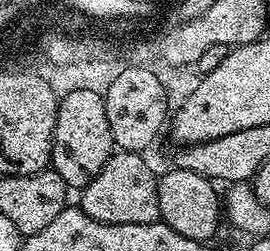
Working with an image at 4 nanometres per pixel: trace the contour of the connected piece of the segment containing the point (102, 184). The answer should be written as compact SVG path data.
M119 150L112 153L111 159L93 176L88 186L82 187L83 194L77 199L79 209L87 216L93 216L93 220L101 220L105 224L149 224L160 221L159 205L157 204L157 184L159 179L156 171L151 171L151 166L146 162L142 153L134 154L128 150Z

